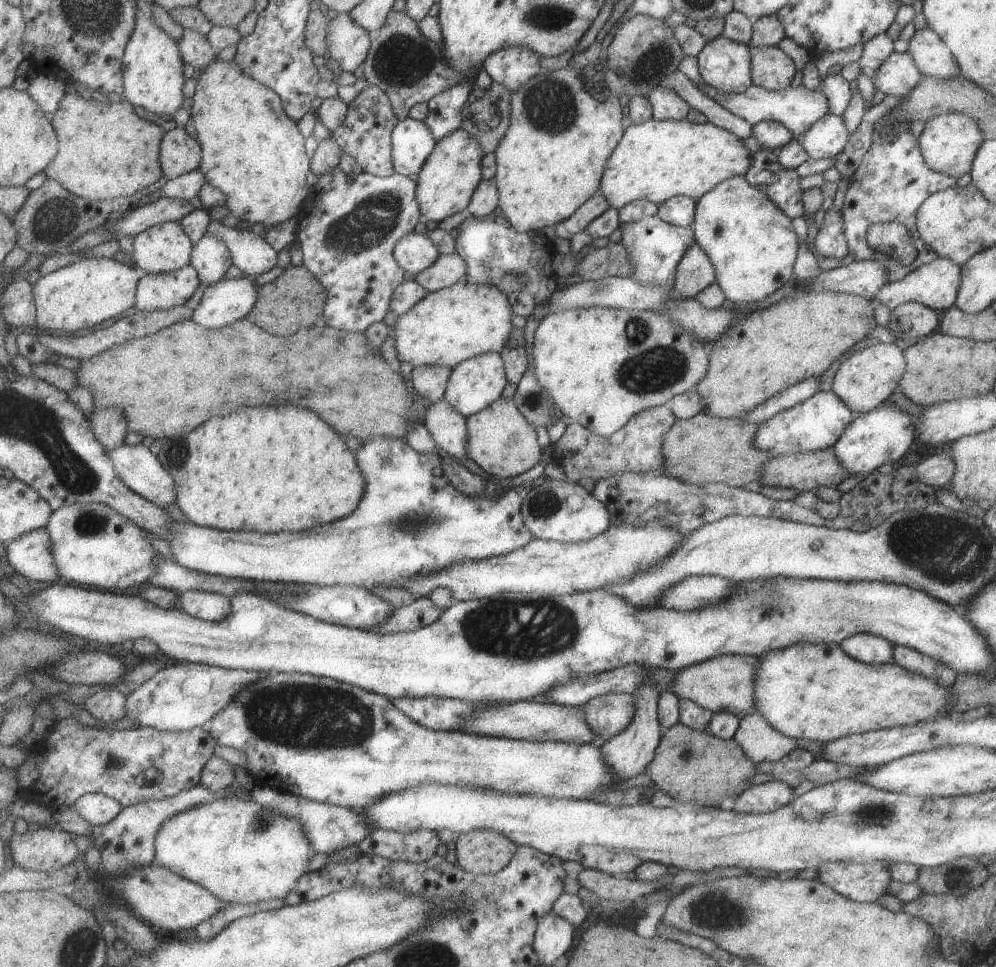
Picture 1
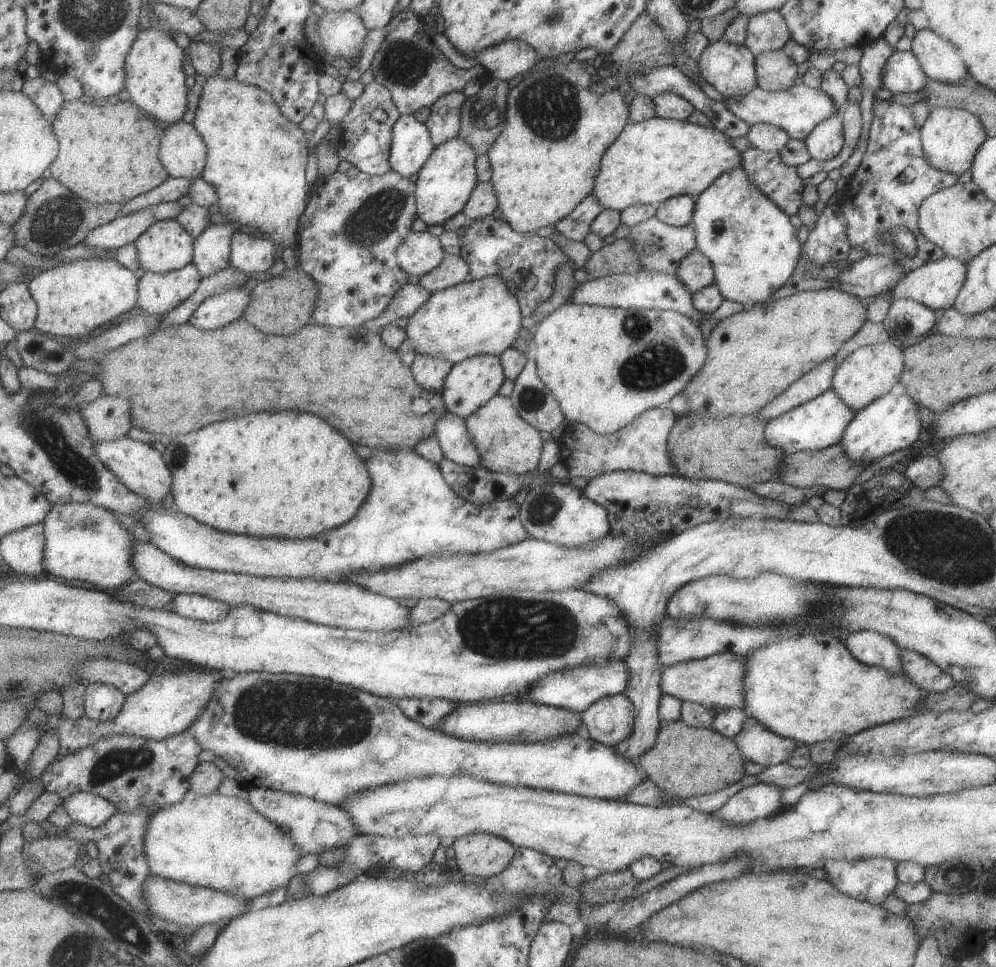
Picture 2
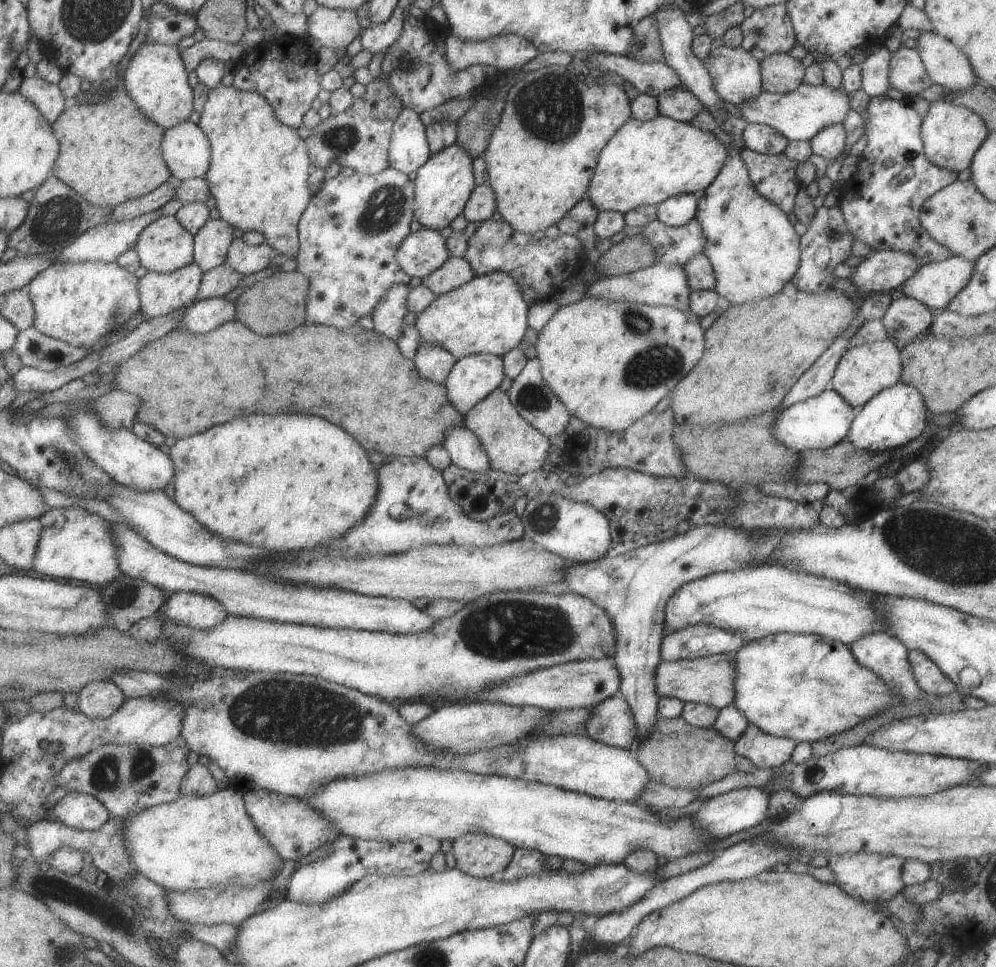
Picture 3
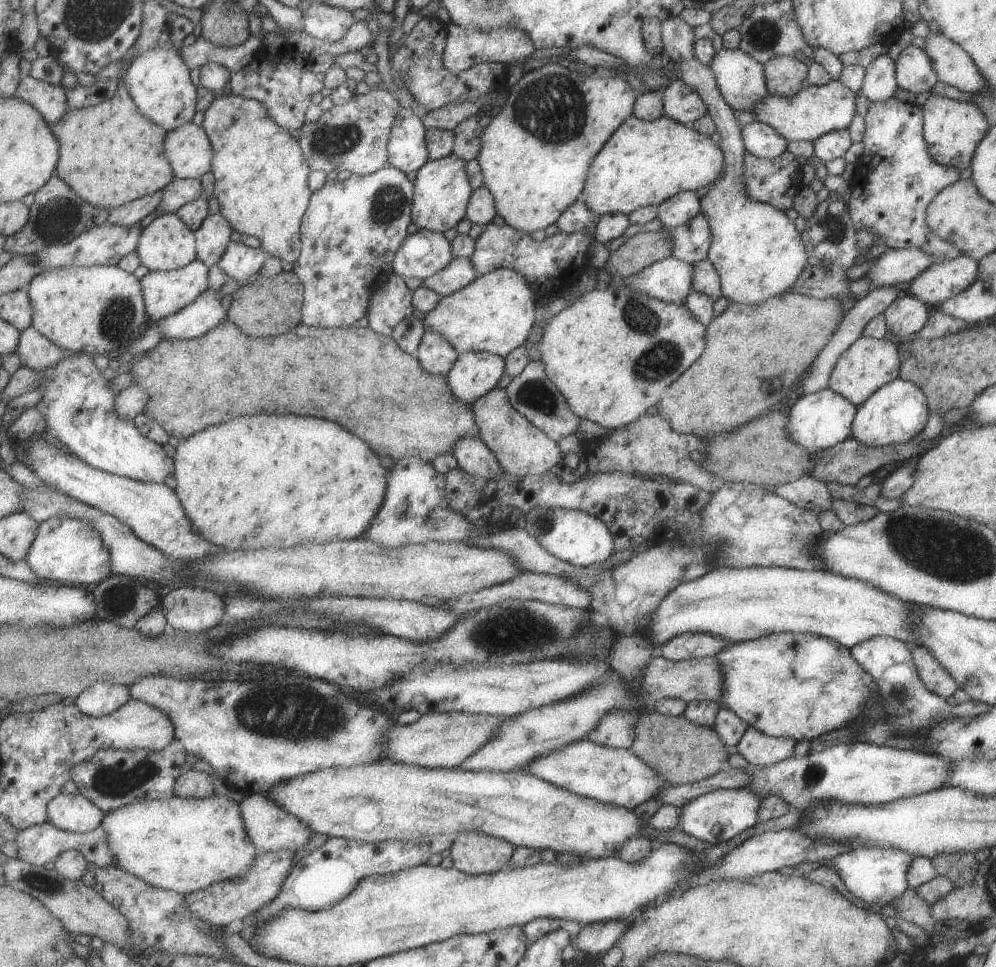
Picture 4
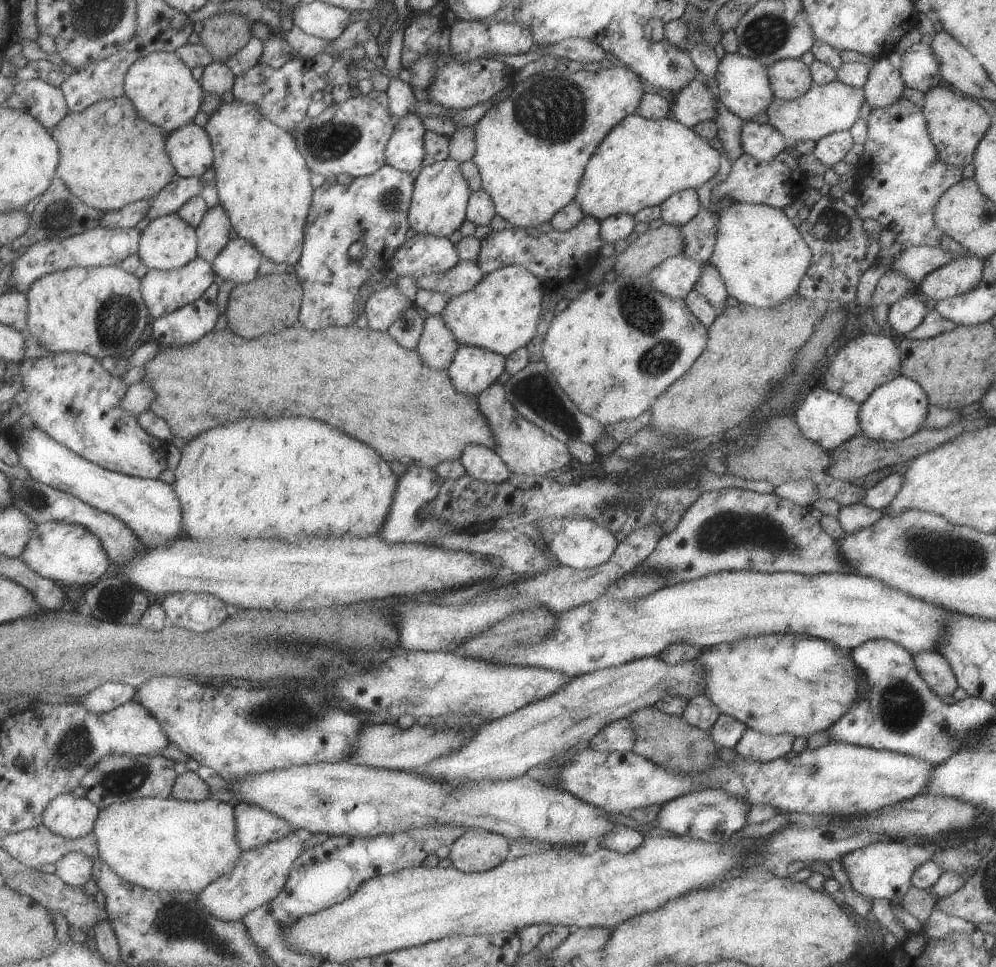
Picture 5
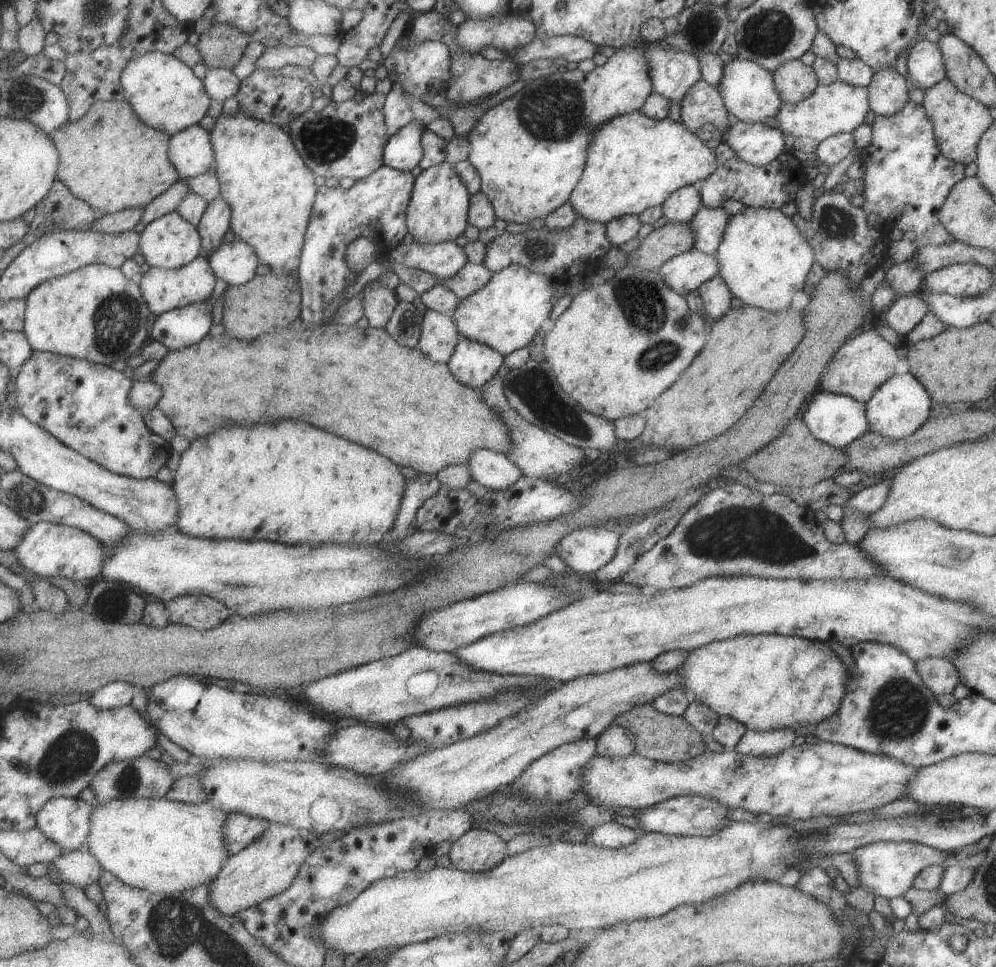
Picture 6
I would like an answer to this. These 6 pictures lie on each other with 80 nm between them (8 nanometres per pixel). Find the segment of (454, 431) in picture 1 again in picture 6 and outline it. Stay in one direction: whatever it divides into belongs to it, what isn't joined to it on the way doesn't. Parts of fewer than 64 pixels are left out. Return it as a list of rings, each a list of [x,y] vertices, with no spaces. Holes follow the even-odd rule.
[[[473,450],[466,468],[471,479],[487,490],[507,490],[523,474],[503,453],[491,450]]]

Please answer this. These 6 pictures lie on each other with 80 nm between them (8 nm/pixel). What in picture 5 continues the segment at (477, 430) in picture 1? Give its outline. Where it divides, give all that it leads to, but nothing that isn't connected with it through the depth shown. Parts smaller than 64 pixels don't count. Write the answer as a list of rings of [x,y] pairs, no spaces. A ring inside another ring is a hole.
[[[495,381],[476,398],[479,410],[487,420],[488,426],[491,427],[495,442],[497,442],[492,449],[501,457],[511,473],[516,475],[555,475],[568,469],[571,457],[566,444],[555,440],[536,424],[529,422],[521,413],[518,413],[504,397],[503,385]]]

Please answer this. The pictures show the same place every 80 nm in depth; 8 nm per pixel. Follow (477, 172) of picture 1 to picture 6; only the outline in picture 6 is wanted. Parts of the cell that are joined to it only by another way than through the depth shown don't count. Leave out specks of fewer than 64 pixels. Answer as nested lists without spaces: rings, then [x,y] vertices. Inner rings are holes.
[[[441,162],[432,168],[425,169],[417,178],[413,197],[408,209],[408,232],[421,244],[437,244],[455,240],[465,230],[467,213],[467,188],[457,178],[453,165]]]

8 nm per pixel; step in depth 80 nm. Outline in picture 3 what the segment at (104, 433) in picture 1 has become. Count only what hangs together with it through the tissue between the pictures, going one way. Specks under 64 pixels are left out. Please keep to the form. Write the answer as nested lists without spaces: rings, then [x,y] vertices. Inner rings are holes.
[[[118,389],[93,401],[93,410],[97,410],[102,422],[104,421],[105,426],[109,426],[111,430],[133,429],[138,420],[139,406],[141,406],[141,396]]]

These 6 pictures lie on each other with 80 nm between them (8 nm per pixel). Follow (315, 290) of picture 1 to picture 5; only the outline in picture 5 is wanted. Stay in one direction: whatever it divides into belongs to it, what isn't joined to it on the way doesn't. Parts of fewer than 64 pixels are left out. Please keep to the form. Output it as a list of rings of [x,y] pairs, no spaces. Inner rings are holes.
[[[279,269],[273,274],[258,276],[253,282],[238,283],[231,290],[225,311],[228,327],[231,324],[231,328],[245,338],[257,338],[261,334],[269,334],[273,328],[289,328],[299,320],[303,301],[304,284],[296,273],[285,273]]]

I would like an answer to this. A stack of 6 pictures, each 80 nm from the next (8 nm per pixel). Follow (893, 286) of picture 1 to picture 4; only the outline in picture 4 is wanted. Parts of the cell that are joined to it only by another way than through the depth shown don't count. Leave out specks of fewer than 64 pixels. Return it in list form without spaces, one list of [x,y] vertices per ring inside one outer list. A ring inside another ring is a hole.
[[[963,255],[951,260],[937,261],[909,282],[909,294],[919,298],[929,309],[963,292],[977,278],[979,264]]]

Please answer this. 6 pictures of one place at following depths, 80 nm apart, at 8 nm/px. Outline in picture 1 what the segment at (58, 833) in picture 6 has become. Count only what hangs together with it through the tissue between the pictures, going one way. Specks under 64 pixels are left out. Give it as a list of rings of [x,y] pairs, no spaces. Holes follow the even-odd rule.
[[[103,793],[81,797],[75,807],[92,825],[106,825],[115,820],[125,808],[116,798]]]

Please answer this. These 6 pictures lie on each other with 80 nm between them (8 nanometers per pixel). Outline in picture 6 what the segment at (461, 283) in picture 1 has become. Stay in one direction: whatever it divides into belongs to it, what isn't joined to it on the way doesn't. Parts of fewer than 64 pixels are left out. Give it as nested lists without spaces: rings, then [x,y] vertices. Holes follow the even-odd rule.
[[[508,265],[493,273],[487,284],[483,284],[473,294],[459,300],[455,310],[449,316],[456,323],[457,334],[460,335],[460,338],[485,344],[505,357],[515,350],[528,346],[539,330],[547,330],[550,327],[551,323],[548,318],[553,307],[551,298],[553,298],[554,288],[555,284],[550,277],[530,272],[523,266]]]

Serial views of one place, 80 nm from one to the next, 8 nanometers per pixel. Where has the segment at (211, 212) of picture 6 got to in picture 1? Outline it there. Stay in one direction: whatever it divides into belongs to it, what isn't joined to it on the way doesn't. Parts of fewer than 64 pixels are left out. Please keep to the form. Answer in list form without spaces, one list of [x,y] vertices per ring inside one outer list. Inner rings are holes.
[[[207,235],[194,246],[191,265],[200,274],[200,281],[208,285],[233,274],[231,269],[235,267],[232,250],[227,244],[221,238]]]

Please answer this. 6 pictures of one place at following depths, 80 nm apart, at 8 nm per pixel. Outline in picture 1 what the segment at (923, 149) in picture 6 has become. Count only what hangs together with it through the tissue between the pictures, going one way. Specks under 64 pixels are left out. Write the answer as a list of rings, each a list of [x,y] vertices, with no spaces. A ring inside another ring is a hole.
[[[896,113],[873,121],[872,143],[863,154],[861,163],[851,175],[849,186],[845,187],[840,213],[843,219],[843,232],[848,246],[848,253],[855,261],[875,261],[886,271],[886,282],[892,283],[903,278],[922,264],[939,257],[919,236],[916,229],[916,209],[930,194],[955,185],[956,178],[932,171],[922,159],[916,139],[909,132],[909,123],[896,122]],[[898,222],[910,234],[915,247],[915,260],[907,266],[900,266],[898,260],[876,253],[869,248],[865,235],[867,227],[873,223]]]

